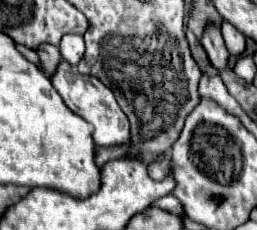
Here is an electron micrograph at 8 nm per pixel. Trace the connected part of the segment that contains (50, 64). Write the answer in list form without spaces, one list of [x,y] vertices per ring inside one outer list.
[[[41,43],[37,49],[37,55],[39,55],[39,61],[41,61],[41,71],[45,75],[53,75],[55,73],[55,67],[59,65],[59,59],[61,59],[61,53],[55,45],[49,45],[49,43]]]

